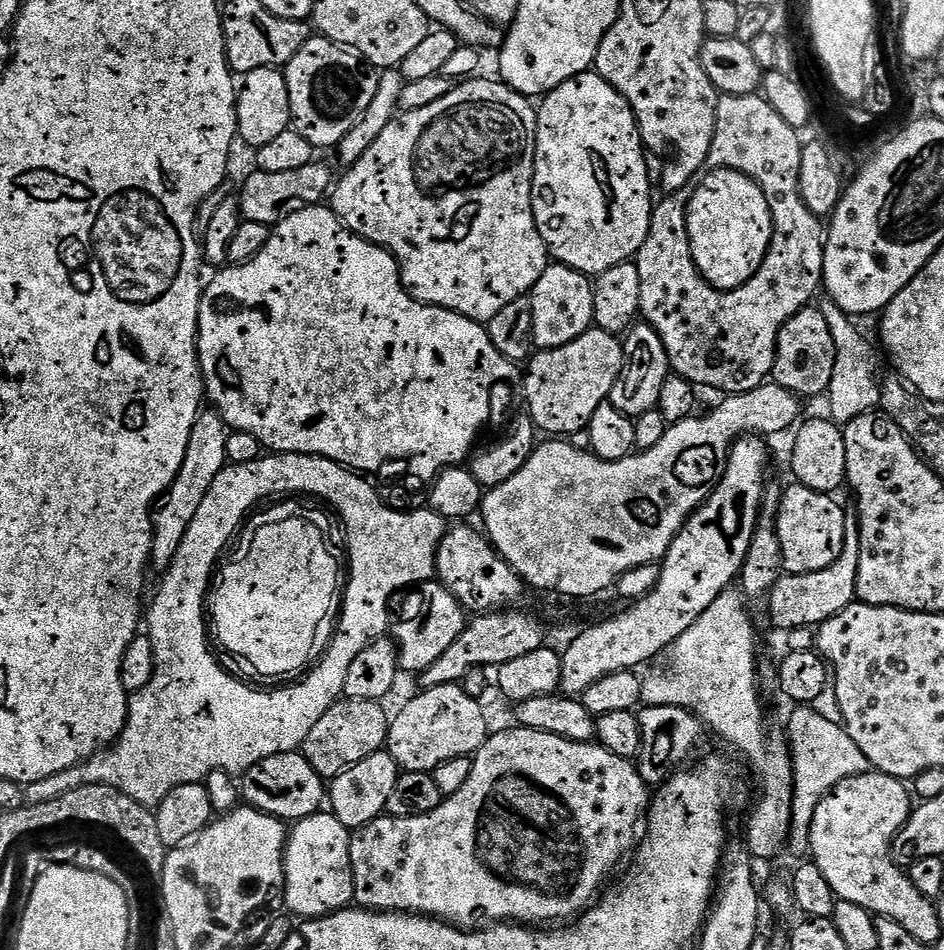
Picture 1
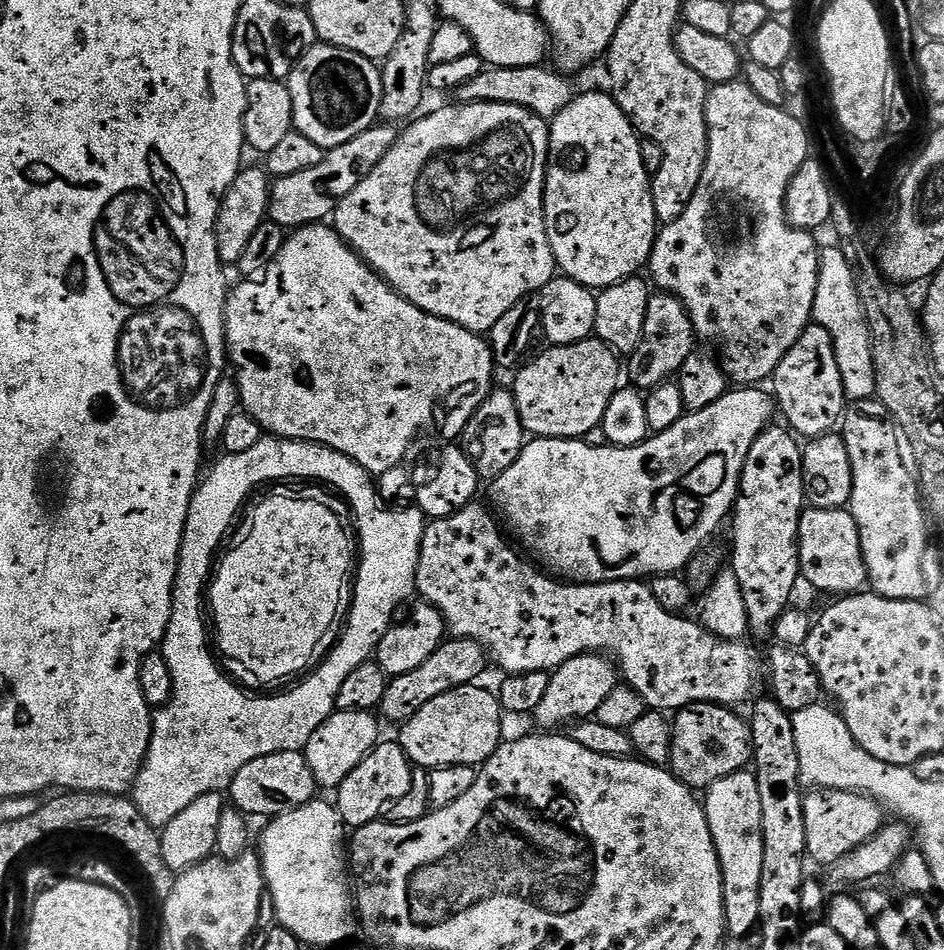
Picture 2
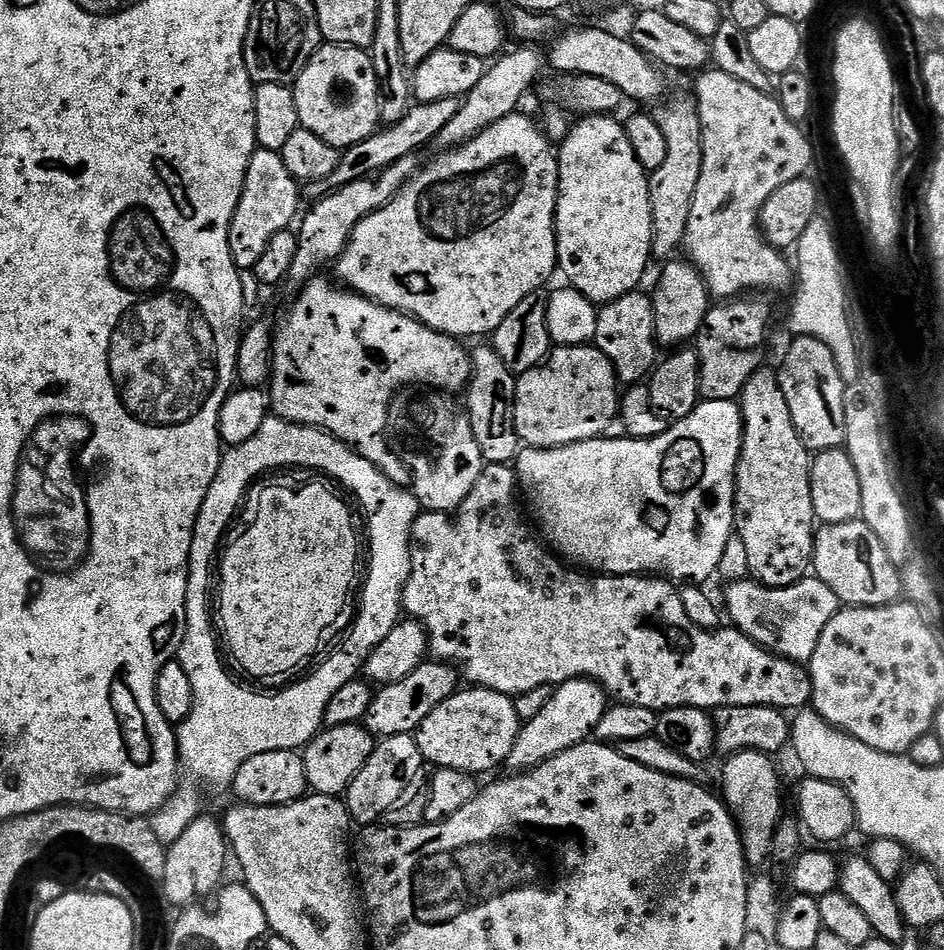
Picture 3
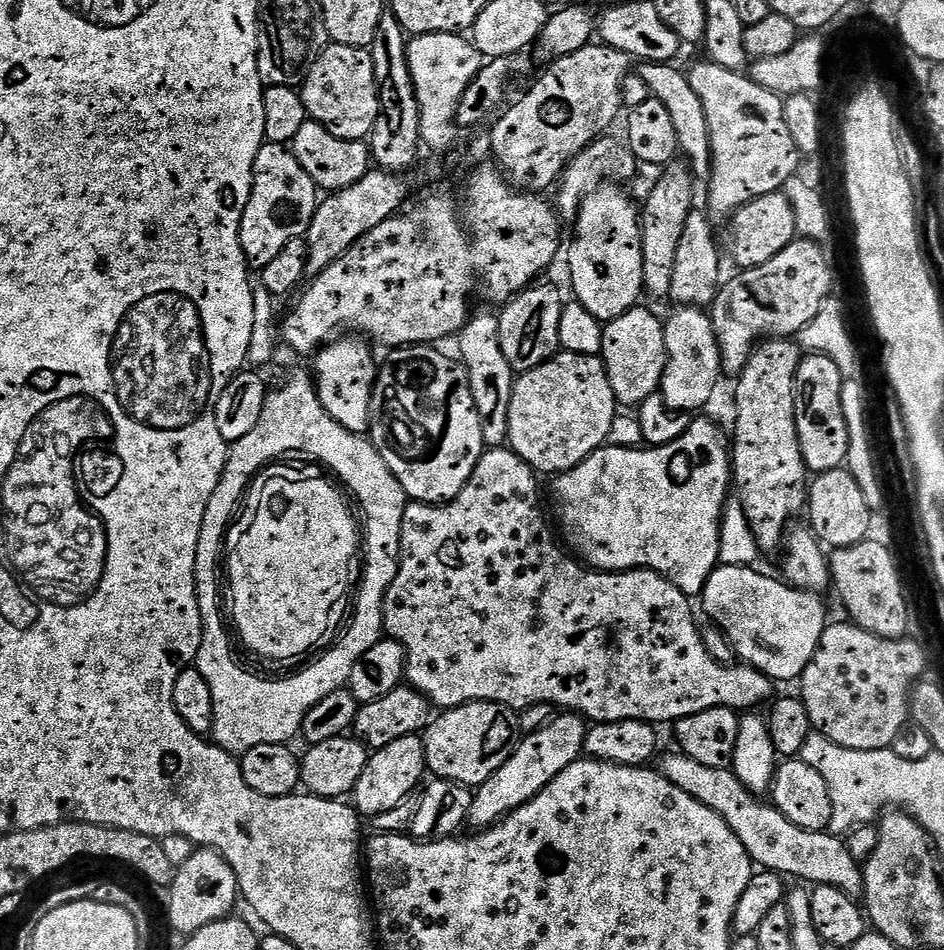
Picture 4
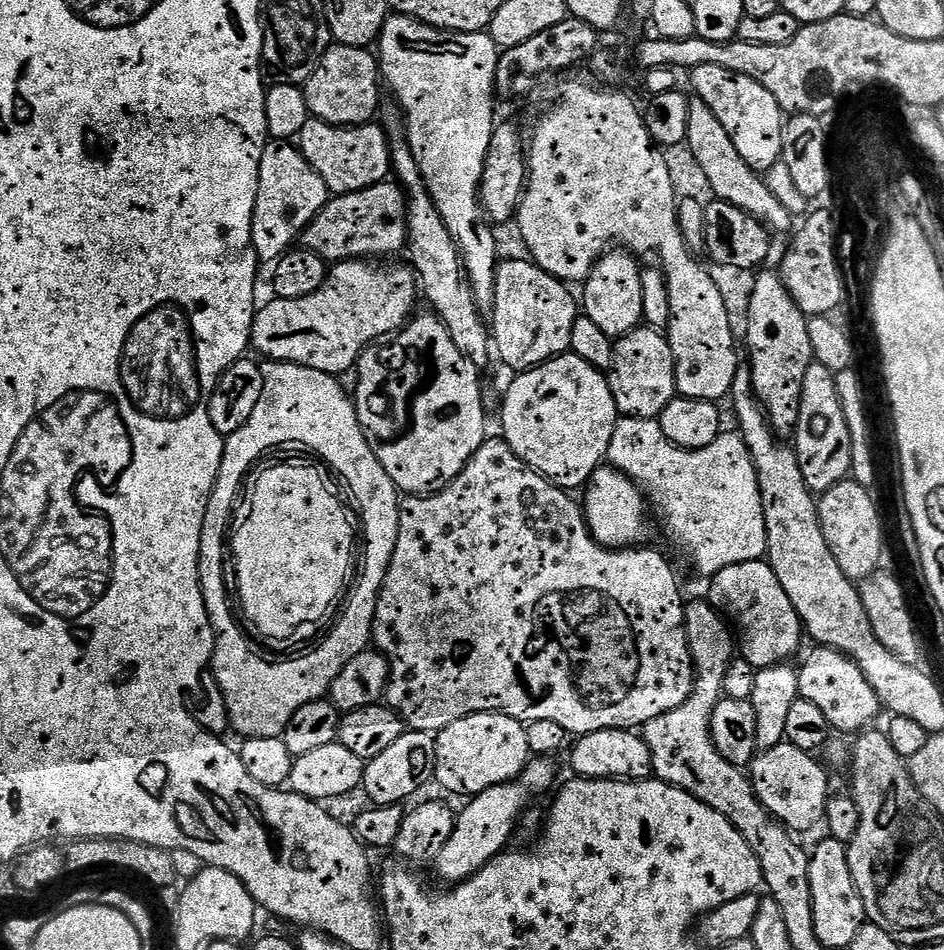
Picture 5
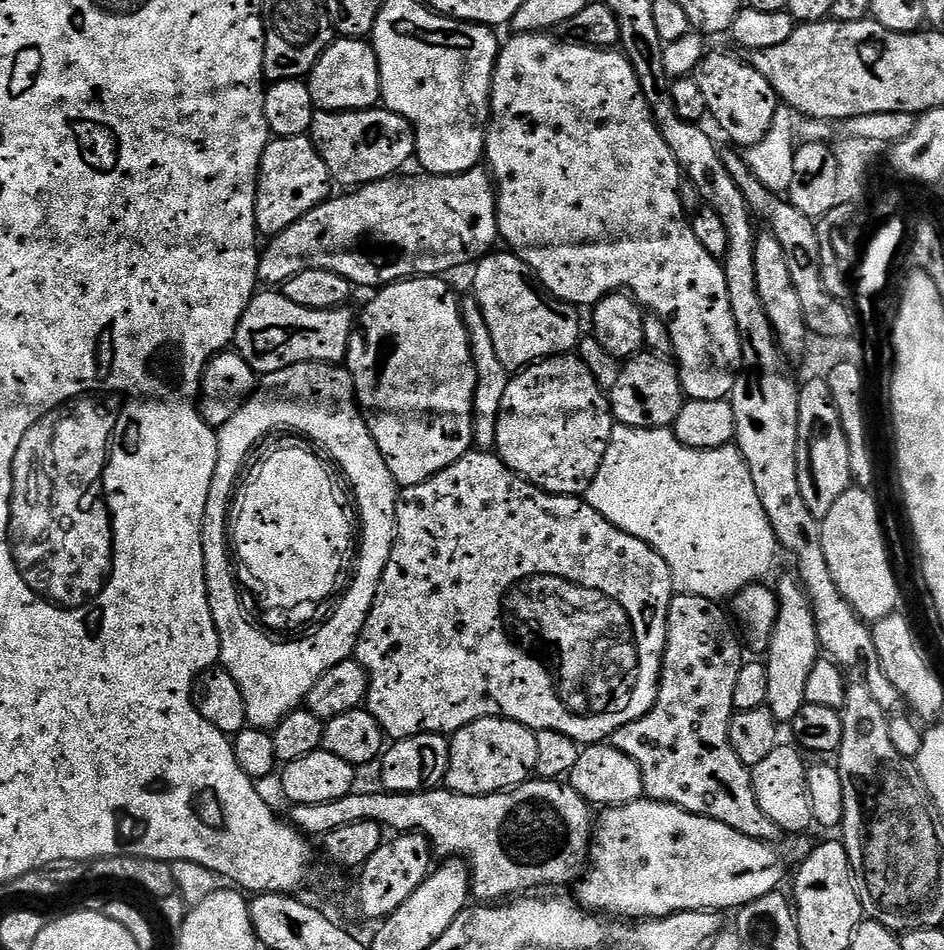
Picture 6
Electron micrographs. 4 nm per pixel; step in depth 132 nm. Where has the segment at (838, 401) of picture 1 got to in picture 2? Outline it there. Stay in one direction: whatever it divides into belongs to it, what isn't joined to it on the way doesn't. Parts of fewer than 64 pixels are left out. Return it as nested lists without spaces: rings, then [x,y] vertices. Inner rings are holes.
[[[839,246],[825,247],[820,254],[820,277],[814,298],[812,319],[830,330],[842,374],[844,395],[852,402],[868,402],[876,396],[873,338],[864,316],[863,303],[852,277],[852,266]]]

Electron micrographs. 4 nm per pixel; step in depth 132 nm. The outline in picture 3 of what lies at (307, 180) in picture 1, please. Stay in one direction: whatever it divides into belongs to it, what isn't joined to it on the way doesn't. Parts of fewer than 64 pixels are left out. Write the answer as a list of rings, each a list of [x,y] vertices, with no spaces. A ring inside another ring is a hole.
[[[451,96],[442,98],[438,102],[413,103],[397,124],[389,124],[370,138],[346,149],[341,155],[340,164],[334,170],[334,174],[330,174],[324,180],[311,181],[306,188],[307,195],[309,192],[312,198],[327,196],[331,189],[341,188],[350,182],[358,182],[367,176],[374,176],[386,166],[398,162],[398,158],[406,158],[419,153],[421,151],[419,148],[423,144],[431,145],[435,141],[436,135],[442,130],[442,126],[446,126],[446,122],[450,122],[450,118],[454,118],[454,114],[458,114],[460,101],[461,97]]]

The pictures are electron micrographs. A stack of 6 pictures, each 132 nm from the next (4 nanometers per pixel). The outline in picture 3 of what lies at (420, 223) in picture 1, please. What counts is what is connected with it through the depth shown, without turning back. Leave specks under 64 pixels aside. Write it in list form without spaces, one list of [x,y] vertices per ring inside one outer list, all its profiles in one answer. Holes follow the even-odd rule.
[[[513,114],[502,118],[502,122],[494,122],[486,130],[482,130],[472,140],[467,140],[459,148],[449,148],[441,151],[432,161],[425,163],[420,171],[402,186],[402,190],[386,206],[374,210],[358,226],[354,226],[354,234],[346,246],[346,250],[335,261],[334,269],[340,275],[339,283],[343,287],[357,292],[358,295],[373,300],[375,304],[381,304],[392,308],[395,312],[404,312],[407,316],[413,316],[415,320],[421,320],[426,326],[430,326],[436,332],[447,336],[465,338],[464,336],[488,336],[491,337],[502,326],[506,314],[526,298],[526,294],[534,294],[545,287],[544,283],[555,273],[558,268],[556,258],[556,199],[560,189],[560,162],[557,149],[553,141],[544,135],[541,125],[536,124],[528,116]]]

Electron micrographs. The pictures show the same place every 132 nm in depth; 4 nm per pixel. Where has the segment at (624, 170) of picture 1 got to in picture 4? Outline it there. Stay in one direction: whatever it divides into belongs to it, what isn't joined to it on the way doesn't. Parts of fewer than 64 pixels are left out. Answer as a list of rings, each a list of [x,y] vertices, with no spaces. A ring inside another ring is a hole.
[[[608,182],[589,191],[581,200],[574,221],[576,241],[566,248],[575,303],[586,306],[586,310],[601,322],[626,314],[626,310],[637,307],[641,303],[640,296],[645,295],[640,212],[620,188],[623,187]]]

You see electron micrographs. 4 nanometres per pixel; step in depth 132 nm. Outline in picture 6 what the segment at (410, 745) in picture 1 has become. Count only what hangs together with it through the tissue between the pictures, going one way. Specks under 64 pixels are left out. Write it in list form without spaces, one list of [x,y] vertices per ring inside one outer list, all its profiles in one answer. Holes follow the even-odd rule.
[[[488,716],[485,720],[470,722],[450,736],[450,766],[446,777],[446,788],[463,796],[489,796],[495,792],[507,792],[523,784],[535,773],[538,762],[538,742],[536,732],[516,720],[506,720],[498,716]]]

